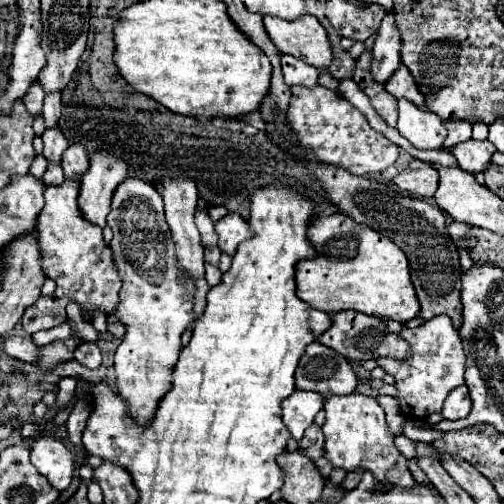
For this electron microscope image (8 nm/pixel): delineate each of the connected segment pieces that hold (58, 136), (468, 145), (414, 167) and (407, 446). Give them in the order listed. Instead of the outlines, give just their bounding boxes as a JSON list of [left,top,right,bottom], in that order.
[[42,128,68,164],[452,140,494,174],[392,160,438,198],[396,436,418,460]]

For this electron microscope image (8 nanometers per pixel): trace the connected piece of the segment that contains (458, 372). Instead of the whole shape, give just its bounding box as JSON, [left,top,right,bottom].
[376,316,464,420]

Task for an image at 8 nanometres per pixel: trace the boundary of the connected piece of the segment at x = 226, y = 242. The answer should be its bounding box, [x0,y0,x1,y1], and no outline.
[216,212,254,256]

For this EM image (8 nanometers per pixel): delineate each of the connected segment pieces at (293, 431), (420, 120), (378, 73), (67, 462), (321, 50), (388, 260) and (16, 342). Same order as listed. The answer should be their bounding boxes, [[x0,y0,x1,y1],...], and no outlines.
[[282,392,322,440],[398,98,446,150],[370,14,400,84],[32,436,76,492],[264,14,332,68],[296,214,420,322],[6,336,40,366]]

